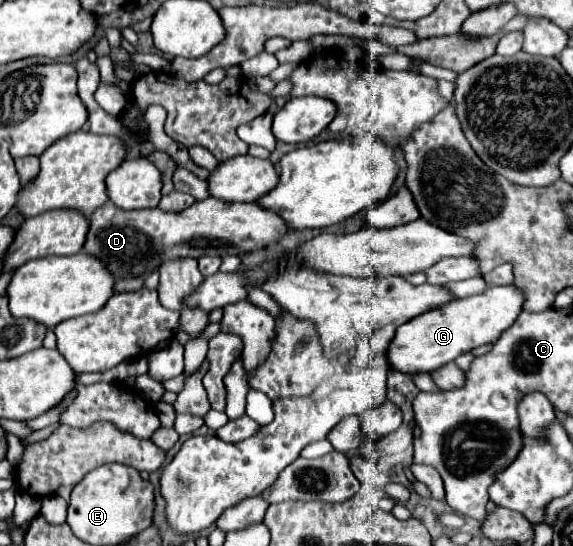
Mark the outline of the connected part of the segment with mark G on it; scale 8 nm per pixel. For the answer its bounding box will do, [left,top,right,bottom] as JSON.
[386,286,524,374]

